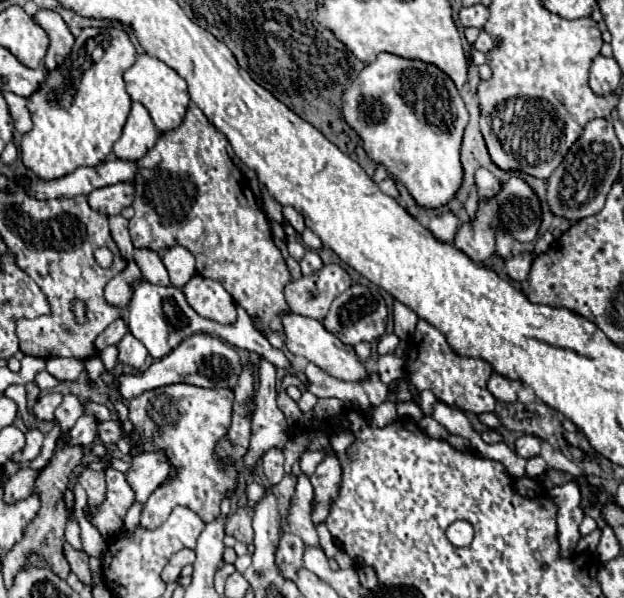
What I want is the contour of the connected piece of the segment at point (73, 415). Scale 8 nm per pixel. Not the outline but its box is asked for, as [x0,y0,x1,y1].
[55,393,83,431]

